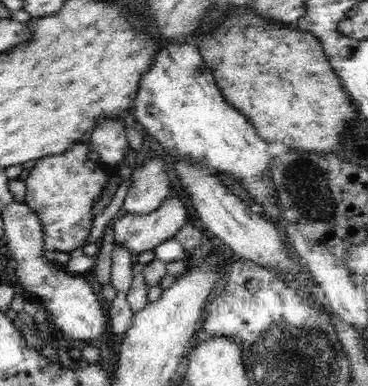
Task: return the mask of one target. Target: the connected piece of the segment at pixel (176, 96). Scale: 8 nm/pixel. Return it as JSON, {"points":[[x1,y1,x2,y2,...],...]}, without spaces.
{"points":[[172,43,160,49,154,63,150,63,150,71,144,71,140,77,140,85,128,118,129,120,137,119,146,127,148,133,161,143,168,155,179,155,180,159,199,159,200,163,211,167,212,171,219,171,220,175,242,180,240,185,246,189,246,193,258,205,263,205,265,217,278,221,278,217,282,215,274,184,262,182,262,179,270,177,268,165,273,160,268,152,268,142,256,133,256,128,241,111,225,100,218,88,213,71,204,63,202,54,194,45]]}

